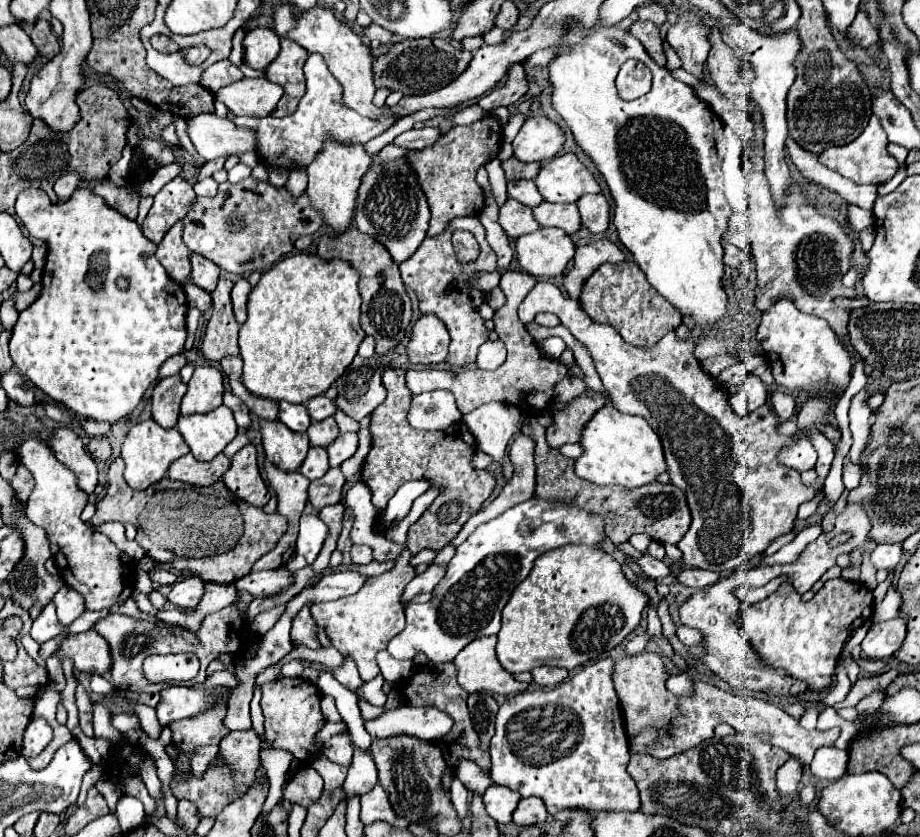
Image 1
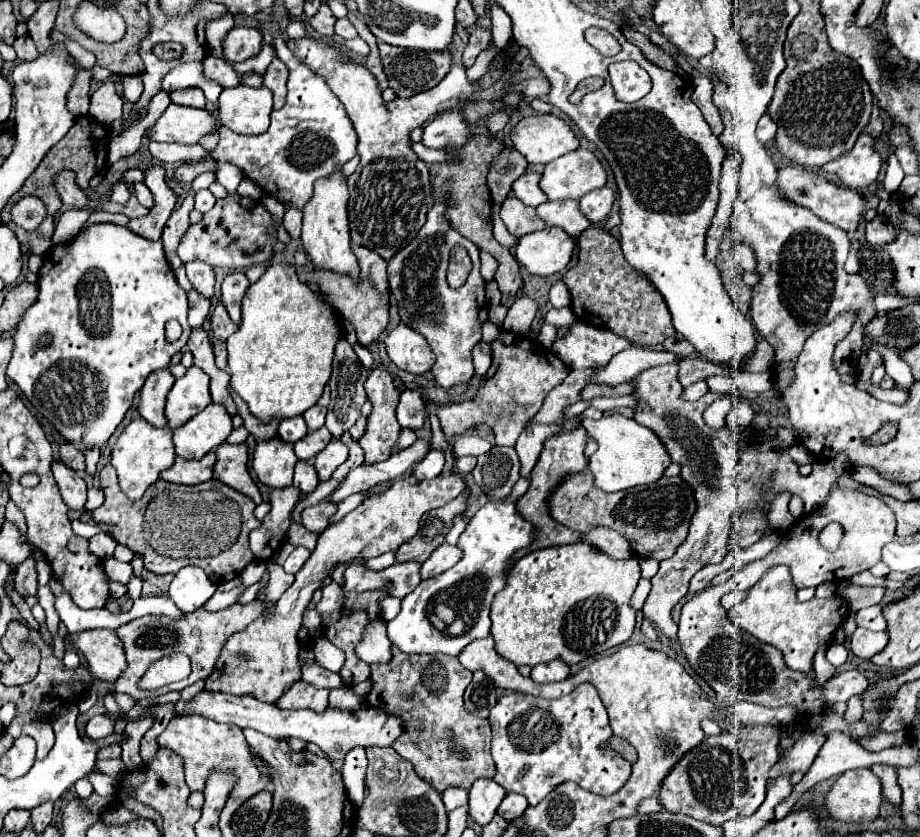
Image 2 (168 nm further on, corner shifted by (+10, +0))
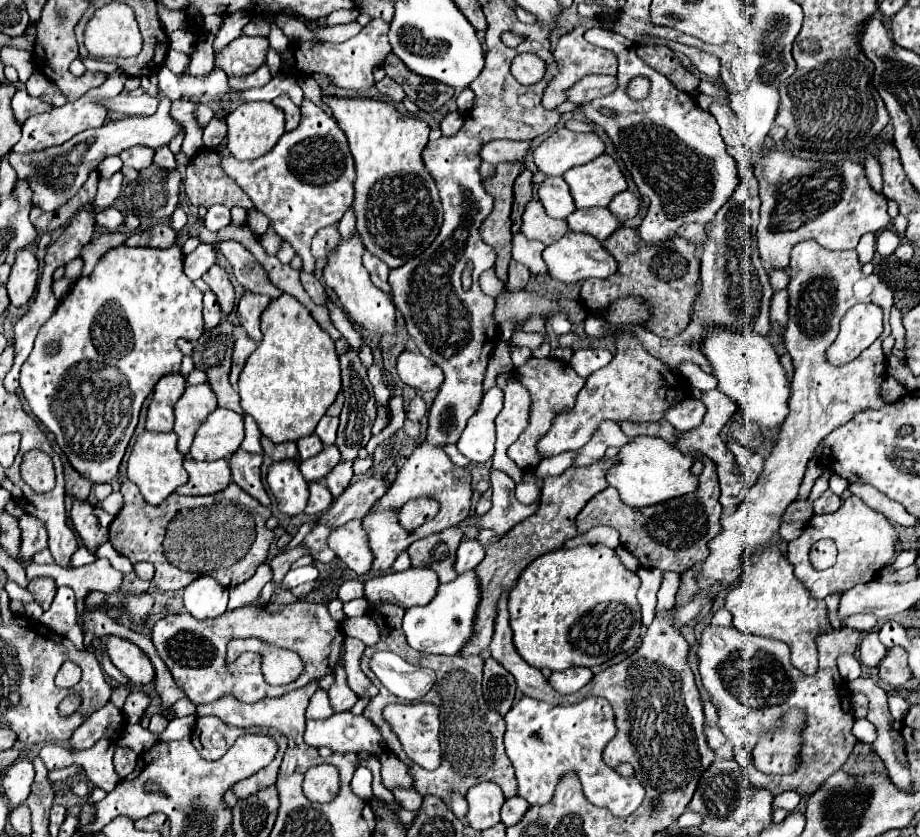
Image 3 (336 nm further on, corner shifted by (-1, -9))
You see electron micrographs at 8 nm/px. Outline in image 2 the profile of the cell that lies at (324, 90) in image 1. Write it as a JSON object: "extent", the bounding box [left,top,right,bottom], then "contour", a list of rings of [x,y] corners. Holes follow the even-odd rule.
{"extent":[149,23,357,211],"contour":[[[265,23],[263,29],[273,33],[273,45],[277,49],[277,57],[285,61],[289,69],[289,93],[283,109],[273,111],[271,127],[261,135],[237,135],[227,127],[219,129],[219,141],[213,151],[205,151],[205,147],[197,145],[177,145],[177,143],[149,143],[149,151],[155,159],[163,163],[185,163],[197,161],[203,157],[211,157],[217,163],[233,163],[243,175],[259,185],[265,193],[283,203],[285,209],[295,207],[303,211],[305,203],[313,195],[313,185],[317,179],[327,177],[343,163],[355,157],[357,153],[357,133],[345,113],[345,107],[333,93],[329,85],[317,77],[309,67],[305,67],[287,47],[279,25]]]}

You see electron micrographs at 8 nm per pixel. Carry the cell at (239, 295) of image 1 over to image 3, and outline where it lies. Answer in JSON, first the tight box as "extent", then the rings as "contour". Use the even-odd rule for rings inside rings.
{"extent":[236,292,270,342],"contour":[[[244,292],[244,296],[238,302],[238,308],[236,308],[240,326],[256,342],[260,342],[260,338],[262,338],[260,314],[268,306],[268,302],[270,302],[270,296],[262,296],[262,294],[254,294],[254,292]]]}

